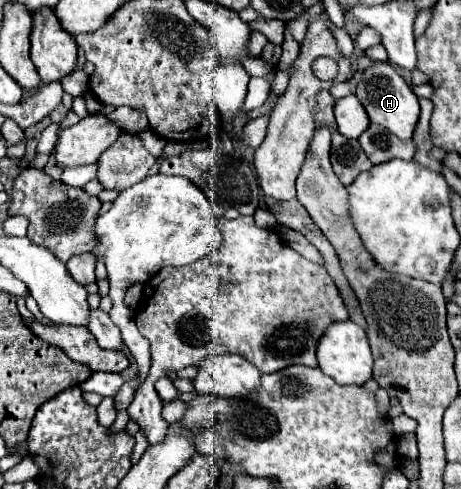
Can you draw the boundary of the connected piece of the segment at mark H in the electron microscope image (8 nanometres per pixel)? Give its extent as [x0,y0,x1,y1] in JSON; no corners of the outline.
[355,62,419,140]

